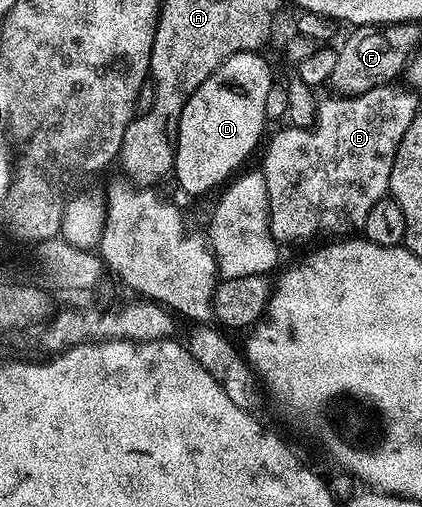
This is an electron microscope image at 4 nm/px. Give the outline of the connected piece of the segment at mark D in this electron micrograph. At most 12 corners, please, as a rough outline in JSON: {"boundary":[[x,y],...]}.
{"boundary":[[225,58],[178,124],[174,178],[223,187],[261,145],[272,70]]}

